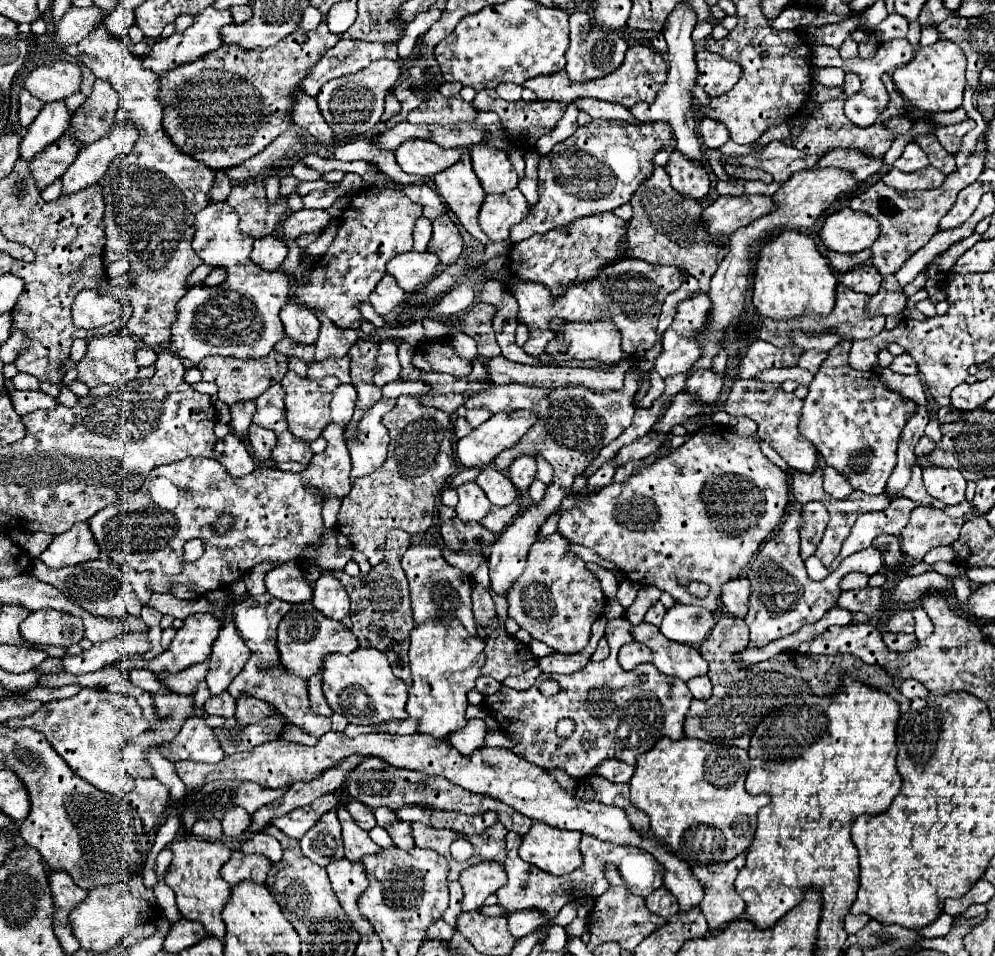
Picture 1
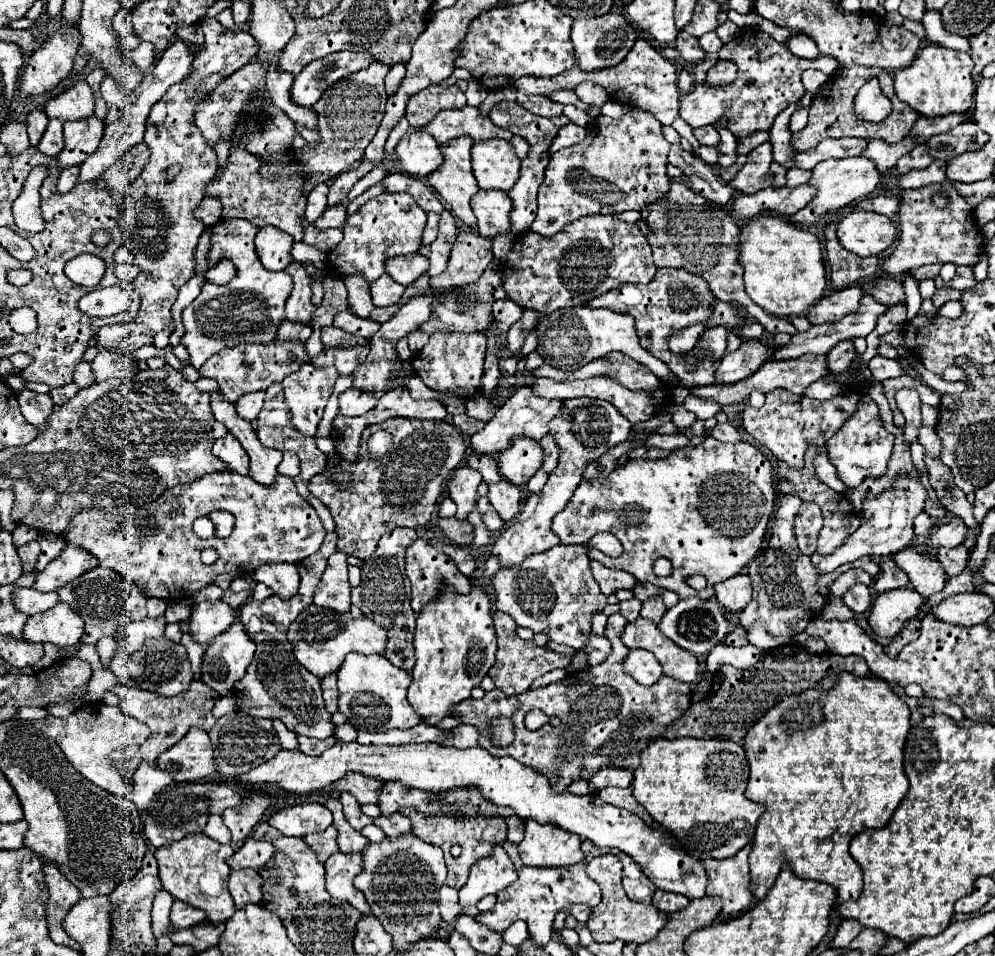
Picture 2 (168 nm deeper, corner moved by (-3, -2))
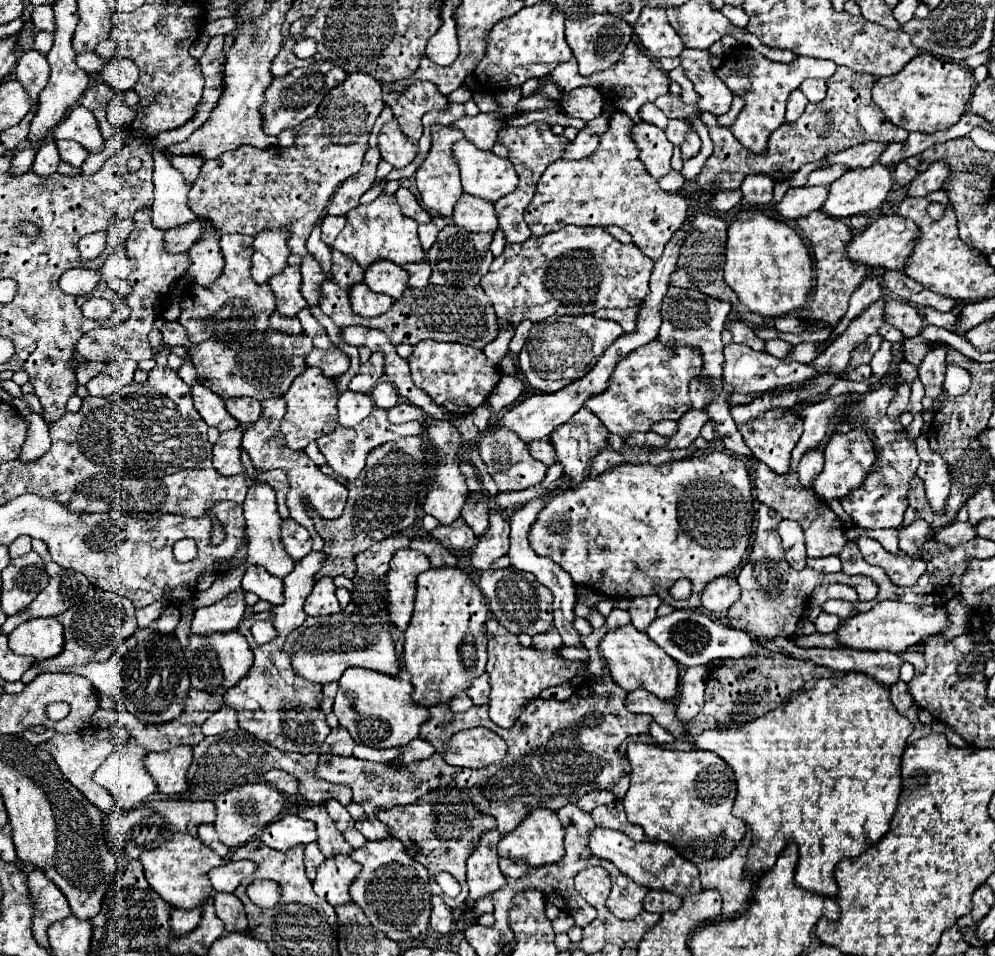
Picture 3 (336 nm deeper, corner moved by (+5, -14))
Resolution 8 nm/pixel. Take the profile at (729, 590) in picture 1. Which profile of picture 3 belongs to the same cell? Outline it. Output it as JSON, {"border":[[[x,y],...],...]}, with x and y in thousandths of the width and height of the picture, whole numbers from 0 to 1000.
{"border":[[[737,603],[719,605],[705,619],[705,634],[721,642],[729,642],[741,628],[743,628],[743,611]]]}

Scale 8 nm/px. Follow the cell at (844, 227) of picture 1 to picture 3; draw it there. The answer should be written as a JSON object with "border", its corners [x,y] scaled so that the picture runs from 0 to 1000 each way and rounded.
{"border":[[[885,226],[867,245],[857,247],[855,257],[851,257],[851,268],[871,278],[881,278],[889,282],[908,282],[912,270],[920,259],[922,249],[924,249],[924,236],[918,230],[904,226]]]}

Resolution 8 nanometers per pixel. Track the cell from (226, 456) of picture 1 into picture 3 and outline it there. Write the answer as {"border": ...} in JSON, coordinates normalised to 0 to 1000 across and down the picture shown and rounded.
{"border":[[[240,444],[236,450],[222,452],[220,460],[214,467],[214,487],[224,498],[236,498],[244,494],[242,483],[242,458],[244,458],[244,446]]]}

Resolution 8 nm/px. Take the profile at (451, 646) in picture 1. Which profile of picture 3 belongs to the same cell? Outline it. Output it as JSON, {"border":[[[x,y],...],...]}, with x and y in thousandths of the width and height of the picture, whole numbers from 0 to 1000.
{"border":[[[459,592],[431,594],[419,603],[415,646],[407,659],[405,690],[415,715],[415,734],[423,738],[451,736],[455,728],[469,722],[473,709],[487,703],[489,665],[487,649],[491,636],[483,617]]]}

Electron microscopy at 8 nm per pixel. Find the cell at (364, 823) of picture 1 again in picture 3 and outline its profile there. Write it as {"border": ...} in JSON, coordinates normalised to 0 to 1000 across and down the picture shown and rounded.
{"border":[[[337,835],[329,837],[329,839],[327,839],[327,845],[329,845],[329,849],[331,849],[333,858],[337,860],[339,868],[349,868],[349,866],[355,866],[357,858],[351,854],[351,849],[347,847],[347,843],[343,843]]]}

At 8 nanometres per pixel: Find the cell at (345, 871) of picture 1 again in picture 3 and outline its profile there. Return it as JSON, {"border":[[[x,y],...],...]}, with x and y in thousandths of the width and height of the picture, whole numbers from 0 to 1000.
{"border":[[[339,893],[335,897],[329,897],[325,906],[319,908],[319,918],[315,923],[317,935],[321,939],[327,939],[333,948],[343,948],[353,944],[351,927],[361,914],[363,906],[347,893]]]}

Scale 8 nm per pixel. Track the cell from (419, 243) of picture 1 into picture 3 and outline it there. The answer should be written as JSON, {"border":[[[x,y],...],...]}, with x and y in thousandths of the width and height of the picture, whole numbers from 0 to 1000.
{"border":[[[435,232],[421,236],[421,251],[423,251],[423,257],[425,257],[427,264],[431,264],[431,259],[435,257],[439,245],[441,245],[441,238]]]}

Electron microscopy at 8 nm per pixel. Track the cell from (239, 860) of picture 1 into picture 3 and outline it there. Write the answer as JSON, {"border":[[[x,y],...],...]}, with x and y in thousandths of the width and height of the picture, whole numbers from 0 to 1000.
{"border":[[[216,935],[216,956],[226,967],[228,975],[244,975],[248,971],[248,958],[244,946],[236,935]]]}

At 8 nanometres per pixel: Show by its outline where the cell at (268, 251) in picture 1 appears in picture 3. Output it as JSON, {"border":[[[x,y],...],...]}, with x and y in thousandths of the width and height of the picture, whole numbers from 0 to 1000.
{"border":[[[264,241],[256,249],[256,266],[252,278],[252,291],[262,297],[268,295],[272,289],[280,287],[288,278],[288,270],[292,262],[288,259],[290,251],[288,241]]]}

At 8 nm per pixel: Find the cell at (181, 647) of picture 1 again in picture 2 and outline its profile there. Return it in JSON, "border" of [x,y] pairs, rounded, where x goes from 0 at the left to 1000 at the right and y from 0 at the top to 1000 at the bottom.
{"border":[[[224,628],[216,630],[202,630],[194,634],[194,642],[190,649],[190,663],[192,667],[208,678],[214,667],[224,663],[236,651],[236,638],[230,636]]]}

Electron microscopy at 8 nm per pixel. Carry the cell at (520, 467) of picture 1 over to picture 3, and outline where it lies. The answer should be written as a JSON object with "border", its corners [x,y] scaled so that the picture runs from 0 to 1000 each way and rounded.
{"border":[[[491,448],[487,452],[487,456],[481,460],[481,475],[485,479],[485,483],[489,485],[489,492],[491,496],[495,498],[502,515],[522,515],[522,513],[530,513],[530,510],[536,510],[540,506],[544,506],[544,502],[548,500],[548,494],[550,494],[550,487],[542,481],[538,481],[532,471],[530,471],[530,464],[514,450],[510,448],[502,448],[502,450],[495,450]]]}

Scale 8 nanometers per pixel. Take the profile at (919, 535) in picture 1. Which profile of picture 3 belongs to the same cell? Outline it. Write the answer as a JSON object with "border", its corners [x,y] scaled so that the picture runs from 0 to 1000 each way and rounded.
{"border":[[[960,544],[958,548],[954,548],[954,550],[940,556],[940,565],[948,567],[952,571],[962,571],[962,569],[974,567],[980,561],[982,561],[980,550],[976,546],[964,546],[964,544]]]}

